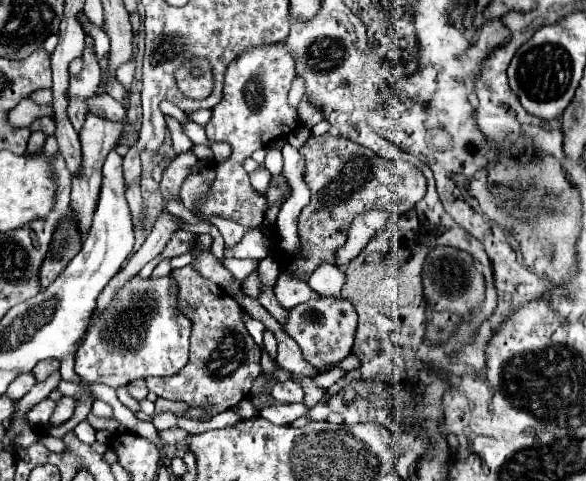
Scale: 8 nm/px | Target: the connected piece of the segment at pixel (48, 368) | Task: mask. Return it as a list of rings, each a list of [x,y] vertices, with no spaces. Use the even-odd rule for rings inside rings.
[[[51,358],[51,360],[43,360],[43,362],[39,362],[35,368],[33,368],[33,374],[37,376],[37,380],[45,380],[45,378],[49,378],[53,372],[57,372],[61,366],[59,366],[61,362],[57,362],[55,358]]]

